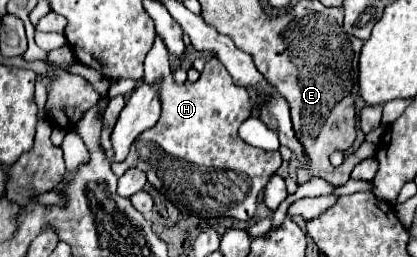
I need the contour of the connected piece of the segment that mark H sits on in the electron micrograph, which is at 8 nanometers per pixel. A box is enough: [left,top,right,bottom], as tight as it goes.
[111,37,282,221]

